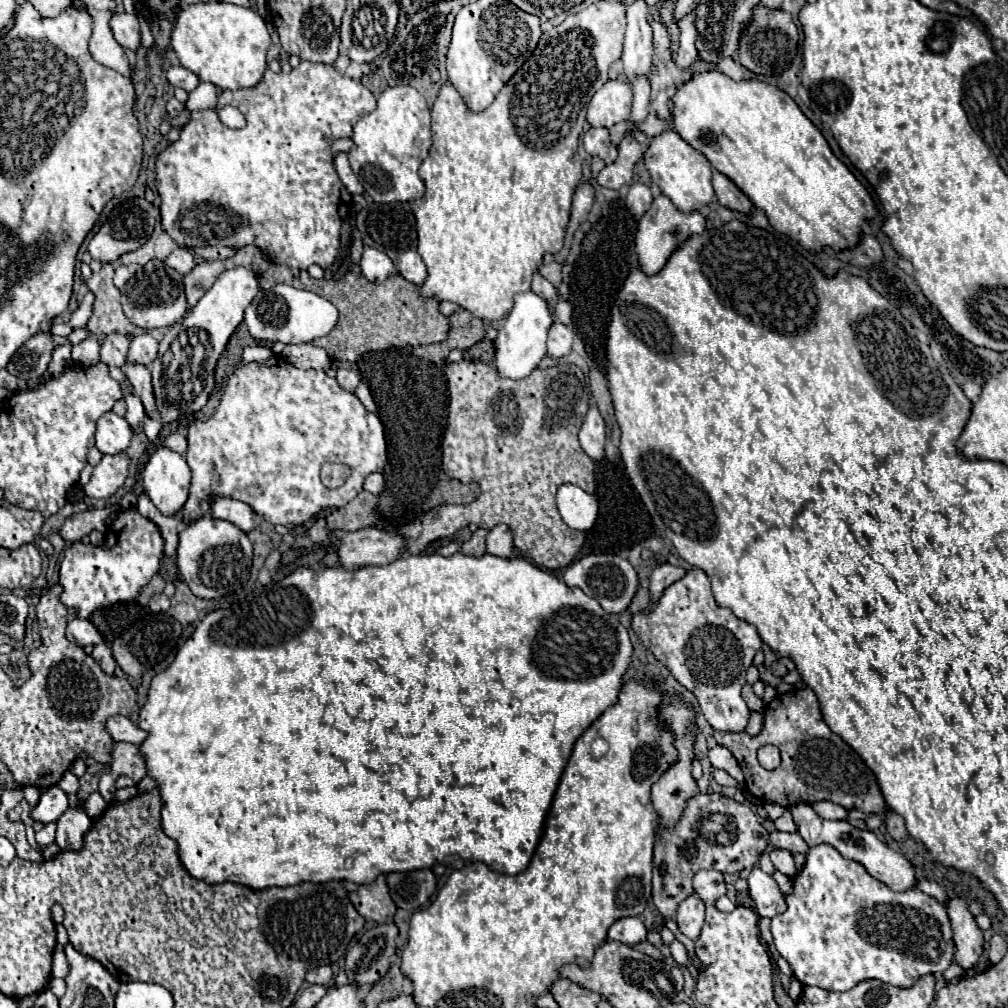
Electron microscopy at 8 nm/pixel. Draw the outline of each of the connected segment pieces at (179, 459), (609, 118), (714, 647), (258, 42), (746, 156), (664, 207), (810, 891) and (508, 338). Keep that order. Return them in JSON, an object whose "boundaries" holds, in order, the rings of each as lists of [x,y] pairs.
{"boundaries":[[[[166,446],[156,448],[156,452],[148,458],[142,470],[144,490],[162,514],[176,514],[184,506],[190,474],[186,458]]],[[[608,80],[590,100],[586,120],[590,126],[610,128],[630,116],[632,88],[624,80]]],[[[688,570],[684,578],[662,592],[656,604],[632,616],[632,630],[656,660],[696,696],[704,718],[716,732],[744,732],[750,710],[740,696],[740,688],[762,640],[752,624],[736,618],[728,608],[716,606],[710,590],[704,570]]],[[[198,2],[198,4],[180,8],[170,44],[180,64],[190,72],[194,72],[200,80],[212,82],[220,90],[240,90],[240,88],[252,88],[262,80],[266,70],[266,52],[272,40],[270,40],[266,22],[254,10],[242,8],[236,4],[224,4],[224,2]]],[[[716,70],[702,72],[676,90],[672,114],[676,132],[734,182],[768,216],[774,230],[790,236],[808,252],[822,252],[826,246],[842,252],[858,246],[862,224],[878,214],[862,182],[832,154],[822,132],[802,114],[798,104],[776,86],[760,80],[734,82]]],[[[660,194],[658,198],[654,198],[650,210],[640,218],[638,222],[638,230],[636,230],[636,242],[634,242],[634,252],[638,258],[638,266],[646,276],[654,276],[658,274],[664,264],[668,262],[668,258],[694,234],[702,234],[706,228],[706,218],[700,212],[692,212],[692,214],[684,214],[680,210],[674,208],[674,204]]],[[[820,844],[820,846],[814,846],[814,848],[810,848],[806,852],[806,864],[800,870],[800,874],[794,876],[794,892],[790,896],[786,896],[786,902],[788,902],[788,910],[784,914],[772,918],[774,946],[788,960],[792,972],[794,972],[794,978],[798,978],[804,986],[818,986],[818,988],[828,990],[828,992],[846,992],[846,990],[854,988],[858,982],[876,978],[876,980],[882,980],[882,982],[892,984],[892,986],[910,988],[920,976],[934,974],[934,972],[944,972],[952,964],[952,928],[950,928],[950,920],[948,920],[946,908],[936,898],[926,896],[918,888],[908,890],[908,892],[892,892],[888,886],[884,886],[882,882],[878,882],[876,878],[872,878],[860,862],[854,862],[854,860],[844,858],[830,844]]],[[[532,290],[514,296],[514,308],[510,310],[506,324],[500,328],[500,334],[496,338],[494,364],[500,376],[508,376],[514,380],[526,378],[540,364],[540,360],[546,356],[546,338],[548,338],[548,330],[552,322],[554,318],[544,298],[540,298]]]]}

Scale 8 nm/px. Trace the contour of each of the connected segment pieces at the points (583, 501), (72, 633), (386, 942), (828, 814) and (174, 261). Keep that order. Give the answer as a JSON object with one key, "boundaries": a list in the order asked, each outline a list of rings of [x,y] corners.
{"boundaries":[[[[562,484],[556,494],[556,504],[562,520],[574,530],[590,530],[598,516],[598,502],[592,494],[574,484]]],[[[74,618],[72,622],[68,622],[68,628],[66,628],[66,638],[82,648],[86,646],[96,646],[100,642],[104,642],[102,634],[94,628],[94,624],[90,620],[78,620]]],[[[378,924],[362,934],[358,944],[350,948],[346,954],[346,974],[348,980],[356,980],[356,984],[374,984],[378,982],[390,968],[390,958],[396,954],[396,938],[398,938],[398,928],[396,924]]],[[[826,800],[812,804],[812,808],[824,820],[844,820],[848,816],[846,808],[840,808],[838,804],[832,804],[832,802],[826,802]]],[[[180,246],[166,258],[164,264],[170,266],[170,268],[174,268],[174,270],[180,272],[180,274],[188,274],[188,272],[196,266],[194,254],[192,254],[188,248],[180,248]]]]}

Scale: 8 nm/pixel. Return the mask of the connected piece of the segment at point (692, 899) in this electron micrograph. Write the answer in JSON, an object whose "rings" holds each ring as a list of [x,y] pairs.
{"rings":[[[696,894],[688,896],[688,900],[678,906],[676,922],[678,930],[690,940],[696,940],[700,936],[700,930],[704,926],[704,904]]]}

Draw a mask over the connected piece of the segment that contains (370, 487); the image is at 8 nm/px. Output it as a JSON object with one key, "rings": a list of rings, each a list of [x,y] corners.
{"rings":[[[372,472],[364,482],[364,490],[372,492],[372,494],[380,494],[382,488],[384,488],[384,478],[380,472]]]}

